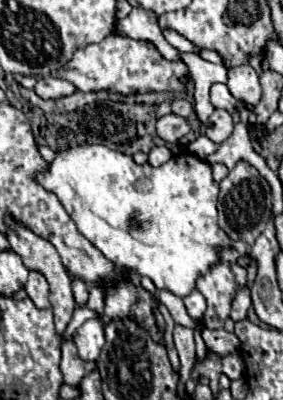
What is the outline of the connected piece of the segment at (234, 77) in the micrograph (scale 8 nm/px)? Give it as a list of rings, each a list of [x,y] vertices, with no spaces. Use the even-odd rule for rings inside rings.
[[[238,65],[228,69],[228,89],[230,93],[250,105],[256,105],[260,101],[262,89],[258,81],[258,73],[250,65]]]

